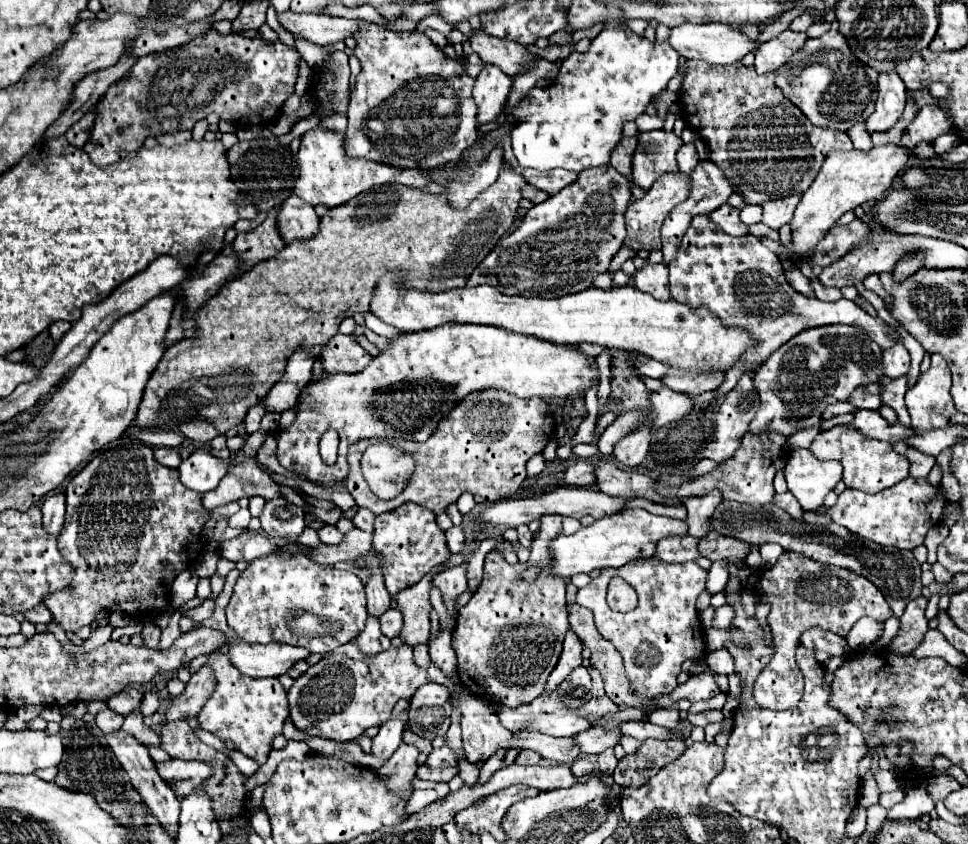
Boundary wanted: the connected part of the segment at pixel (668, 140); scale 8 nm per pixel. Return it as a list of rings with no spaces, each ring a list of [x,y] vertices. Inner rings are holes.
[[[649,131],[649,133],[641,133],[639,135],[639,145],[637,145],[637,153],[633,157],[633,183],[643,187],[645,191],[665,173],[677,173],[677,161],[675,161],[675,153],[677,149],[683,145],[681,137],[677,137],[675,133],[667,133],[667,131]]]

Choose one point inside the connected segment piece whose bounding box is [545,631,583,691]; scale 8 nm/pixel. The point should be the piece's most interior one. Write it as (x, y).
(571, 659)

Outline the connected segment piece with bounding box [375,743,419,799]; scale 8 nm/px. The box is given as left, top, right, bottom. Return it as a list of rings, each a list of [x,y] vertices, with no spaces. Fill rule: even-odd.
[[[403,743],[397,749],[397,753],[381,769],[375,771],[377,777],[385,777],[387,789],[391,793],[397,793],[399,797],[405,797],[405,799],[411,797],[411,793],[415,789],[413,777],[415,777],[415,771],[417,771],[417,765],[415,765],[417,755],[419,755],[417,747]]]

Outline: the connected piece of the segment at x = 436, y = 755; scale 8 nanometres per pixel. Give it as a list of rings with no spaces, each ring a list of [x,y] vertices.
[[[439,747],[429,753],[425,765],[427,767],[455,767],[457,759],[455,759],[455,753],[449,751],[449,747]]]

